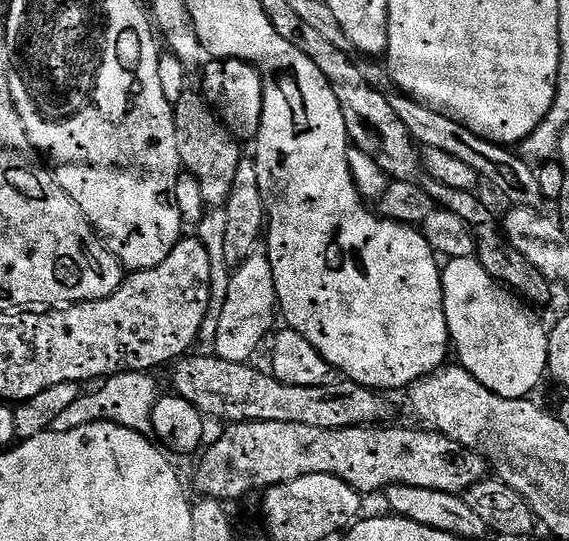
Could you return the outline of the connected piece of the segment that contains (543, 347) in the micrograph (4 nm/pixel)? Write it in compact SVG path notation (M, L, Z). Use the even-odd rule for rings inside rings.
M475 257L450 259L442 266L443 306L458 364L489 391L521 401L542 383L547 373L548 330L527 314L528 306L510 289L494 281Z

